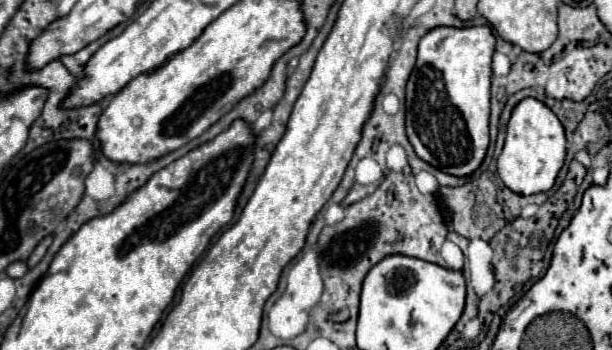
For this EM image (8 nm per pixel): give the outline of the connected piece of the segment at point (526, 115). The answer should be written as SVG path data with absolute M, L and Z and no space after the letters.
M524 98L510 116L504 150L498 156L498 174L502 182L506 184L506 188L522 196L548 192L554 186L564 160L566 160L566 132L562 128L562 122L554 116L554 112L546 104L534 98Z

